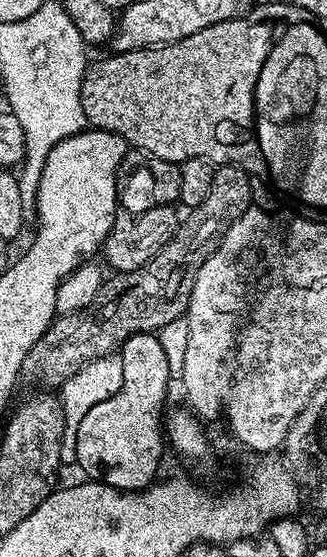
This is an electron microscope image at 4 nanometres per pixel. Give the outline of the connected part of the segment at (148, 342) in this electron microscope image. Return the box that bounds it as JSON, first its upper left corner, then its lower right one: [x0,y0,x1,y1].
[76,333,171,491]

